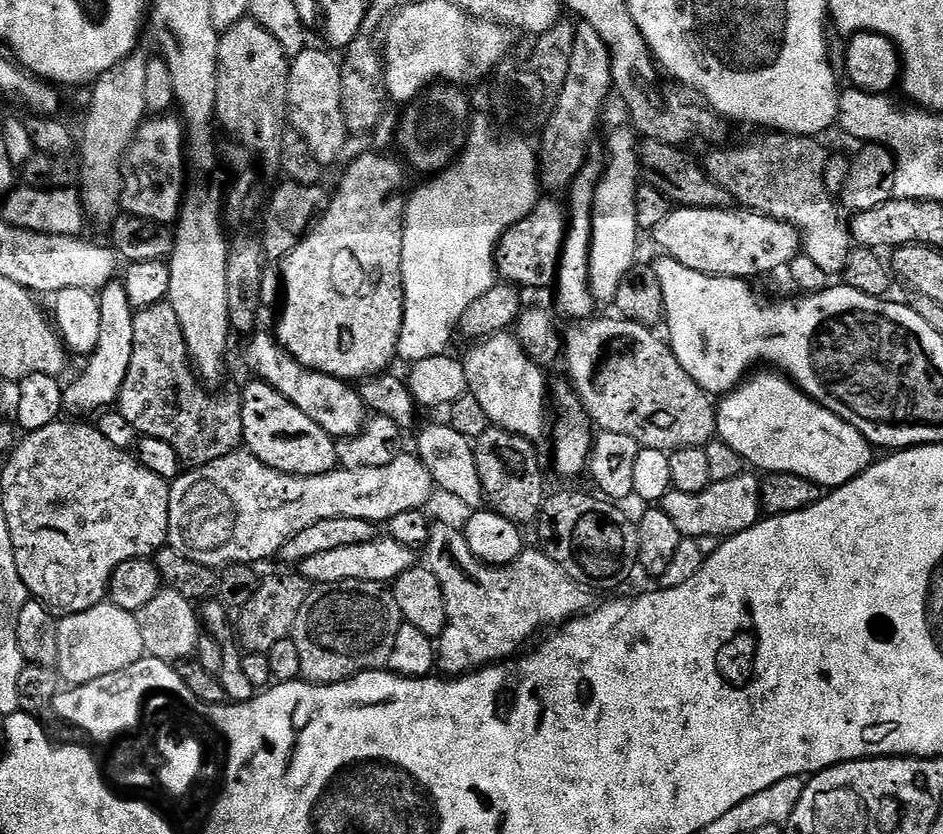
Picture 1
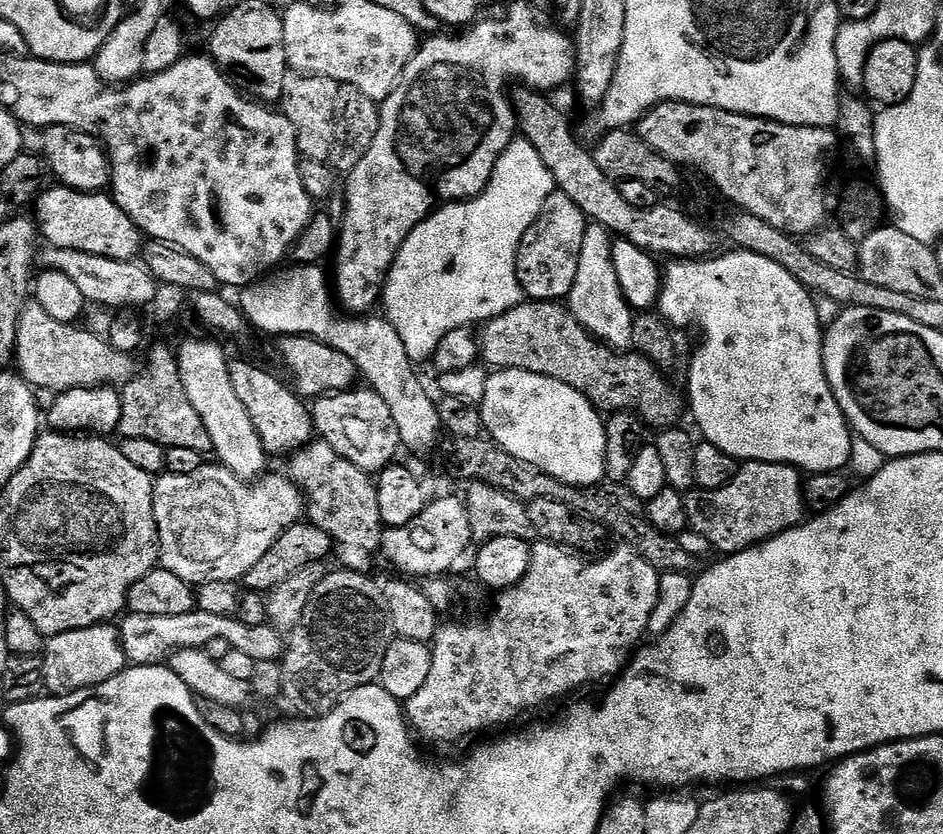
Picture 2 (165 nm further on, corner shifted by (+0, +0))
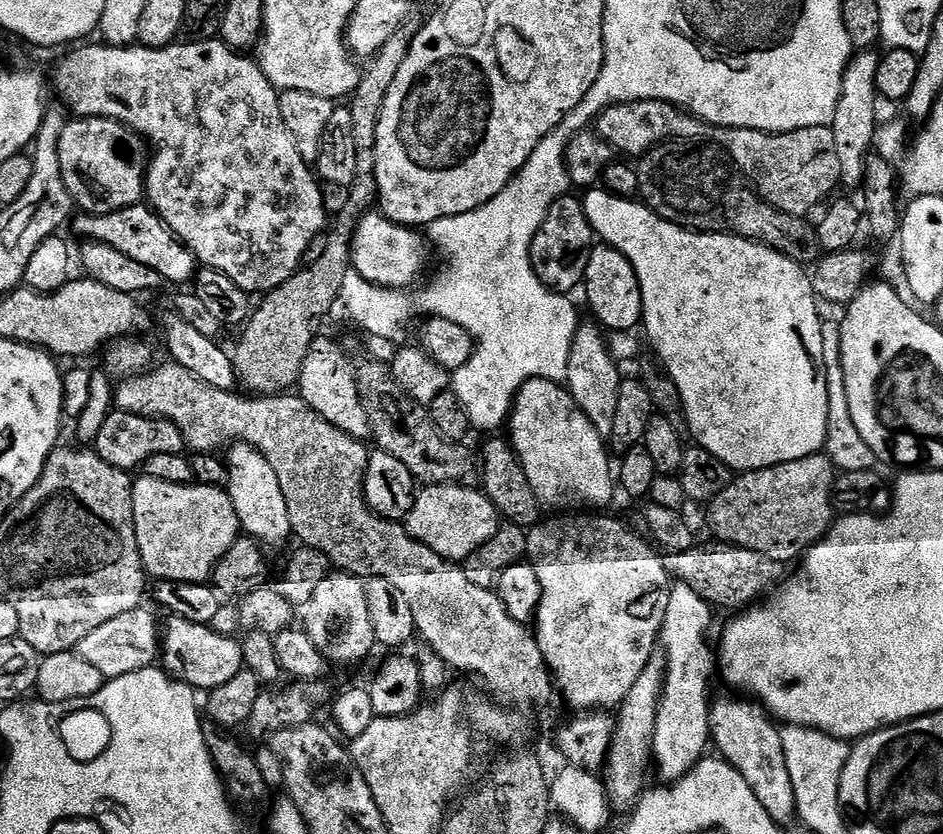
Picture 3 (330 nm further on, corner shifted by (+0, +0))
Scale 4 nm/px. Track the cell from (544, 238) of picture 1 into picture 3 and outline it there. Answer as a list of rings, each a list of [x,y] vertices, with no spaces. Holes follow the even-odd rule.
[[[572,194],[559,196],[554,206],[546,210],[546,218],[538,234],[534,234],[532,270],[551,292],[572,294],[575,288],[577,291],[581,287],[593,247],[594,233],[584,213],[583,203],[577,197],[575,200]]]

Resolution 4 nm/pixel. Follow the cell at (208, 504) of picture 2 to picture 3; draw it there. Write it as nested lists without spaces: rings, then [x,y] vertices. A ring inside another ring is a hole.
[[[146,475],[139,479],[132,486],[132,505],[145,573],[156,580],[205,583],[222,554],[242,535],[240,519],[227,491],[197,482],[168,484]]]

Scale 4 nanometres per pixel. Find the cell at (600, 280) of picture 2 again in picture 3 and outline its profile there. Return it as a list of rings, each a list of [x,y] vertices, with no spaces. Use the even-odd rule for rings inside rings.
[[[592,322],[581,323],[577,329],[574,342],[571,344],[570,359],[567,363],[567,374],[564,386],[571,394],[576,408],[587,416],[601,438],[609,439],[612,432],[612,421],[616,410],[617,394],[622,381],[617,363],[608,354],[608,347],[601,329]]]

